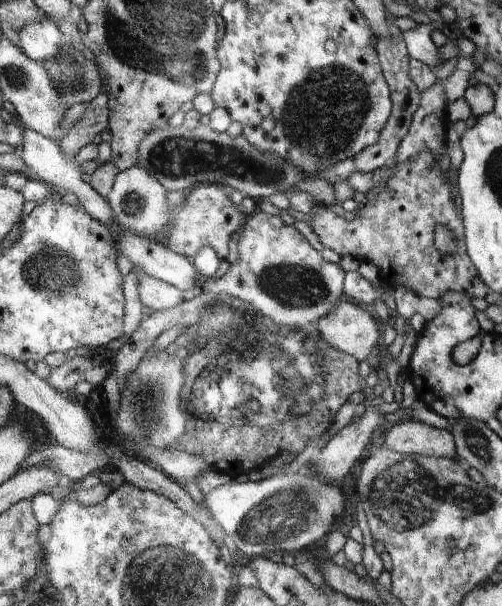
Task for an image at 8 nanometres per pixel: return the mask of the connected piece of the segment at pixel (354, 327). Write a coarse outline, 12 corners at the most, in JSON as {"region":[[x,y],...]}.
{"region":[[345,297],[315,326],[333,348],[362,362],[380,331]]}

